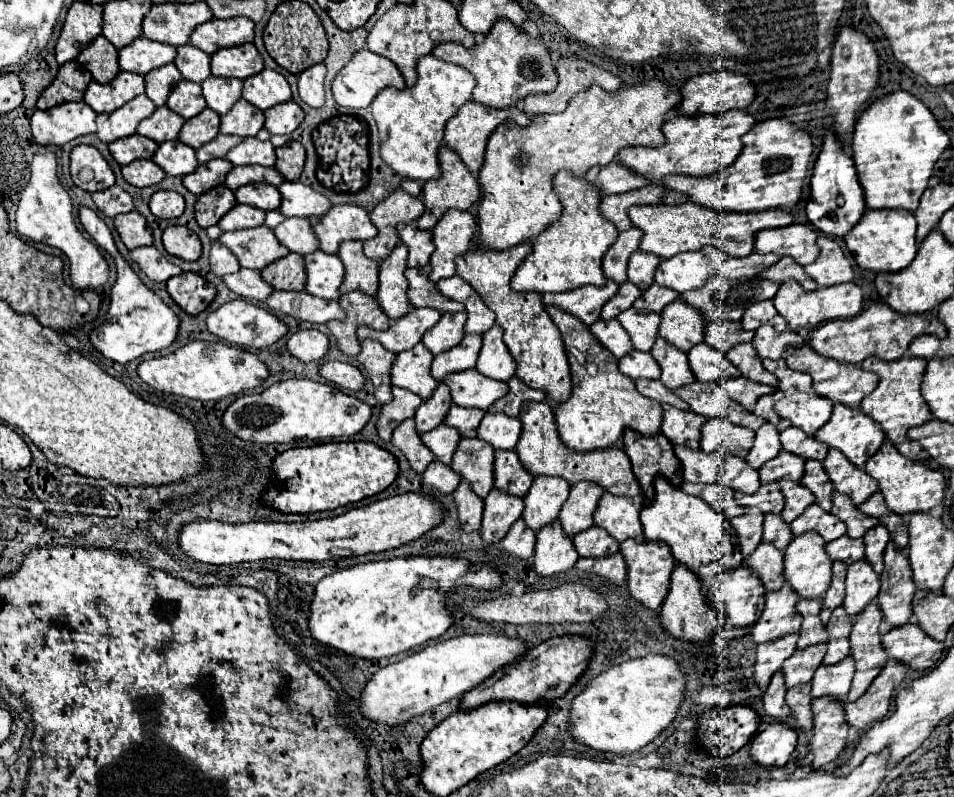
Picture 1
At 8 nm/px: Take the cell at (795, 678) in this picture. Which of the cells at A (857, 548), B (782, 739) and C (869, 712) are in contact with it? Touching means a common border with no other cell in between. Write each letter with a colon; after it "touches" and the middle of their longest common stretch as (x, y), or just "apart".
A: apart
B: apart
C: apart

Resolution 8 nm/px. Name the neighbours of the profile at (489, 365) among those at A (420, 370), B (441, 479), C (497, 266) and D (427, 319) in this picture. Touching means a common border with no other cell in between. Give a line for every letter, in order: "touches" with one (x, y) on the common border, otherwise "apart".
A: apart
B: apart
C: touches (507, 346)
D: apart

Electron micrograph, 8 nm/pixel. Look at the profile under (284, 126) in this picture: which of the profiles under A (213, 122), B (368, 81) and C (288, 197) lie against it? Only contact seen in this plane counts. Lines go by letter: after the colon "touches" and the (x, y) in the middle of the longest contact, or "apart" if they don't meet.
A: apart
B: apart
C: apart

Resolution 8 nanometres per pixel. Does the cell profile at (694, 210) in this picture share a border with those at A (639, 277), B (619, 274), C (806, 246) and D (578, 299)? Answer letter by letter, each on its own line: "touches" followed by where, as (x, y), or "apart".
A: touches (650, 253)
B: touches (641, 236)
C: touches (754, 241)
D: apart

